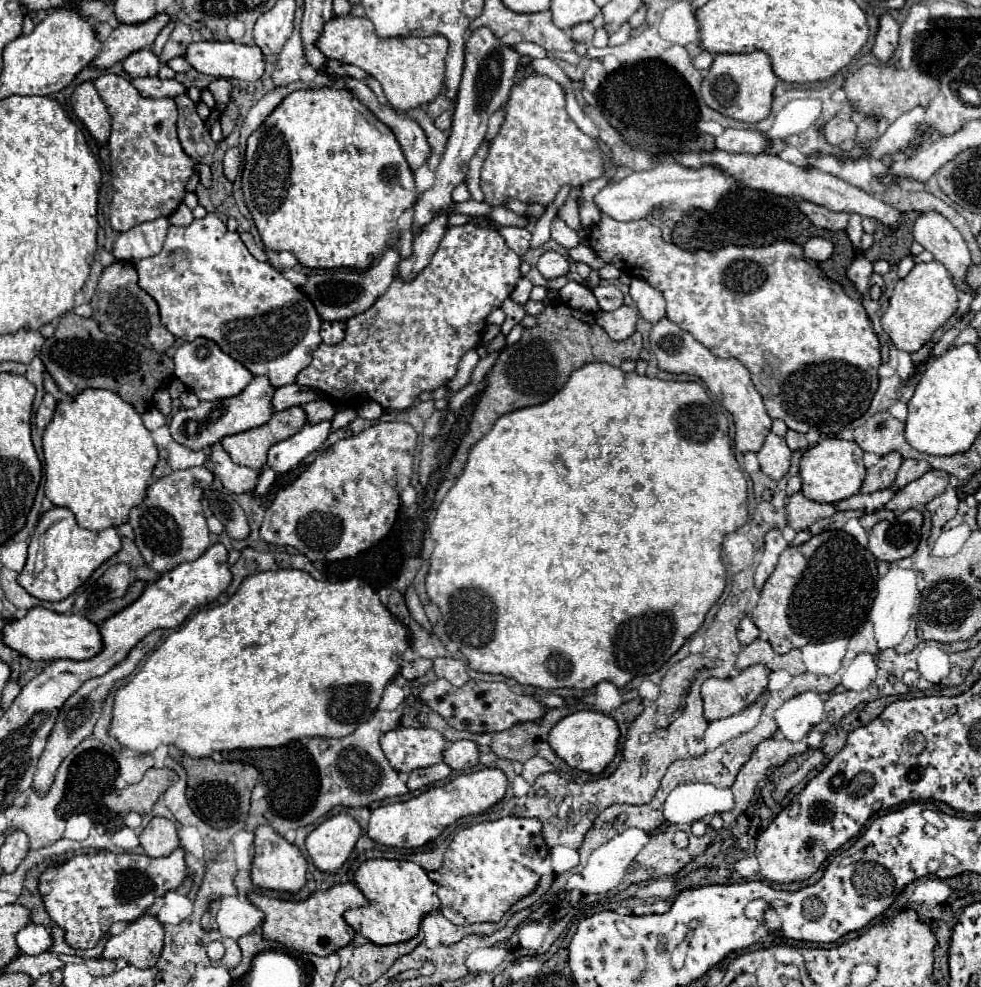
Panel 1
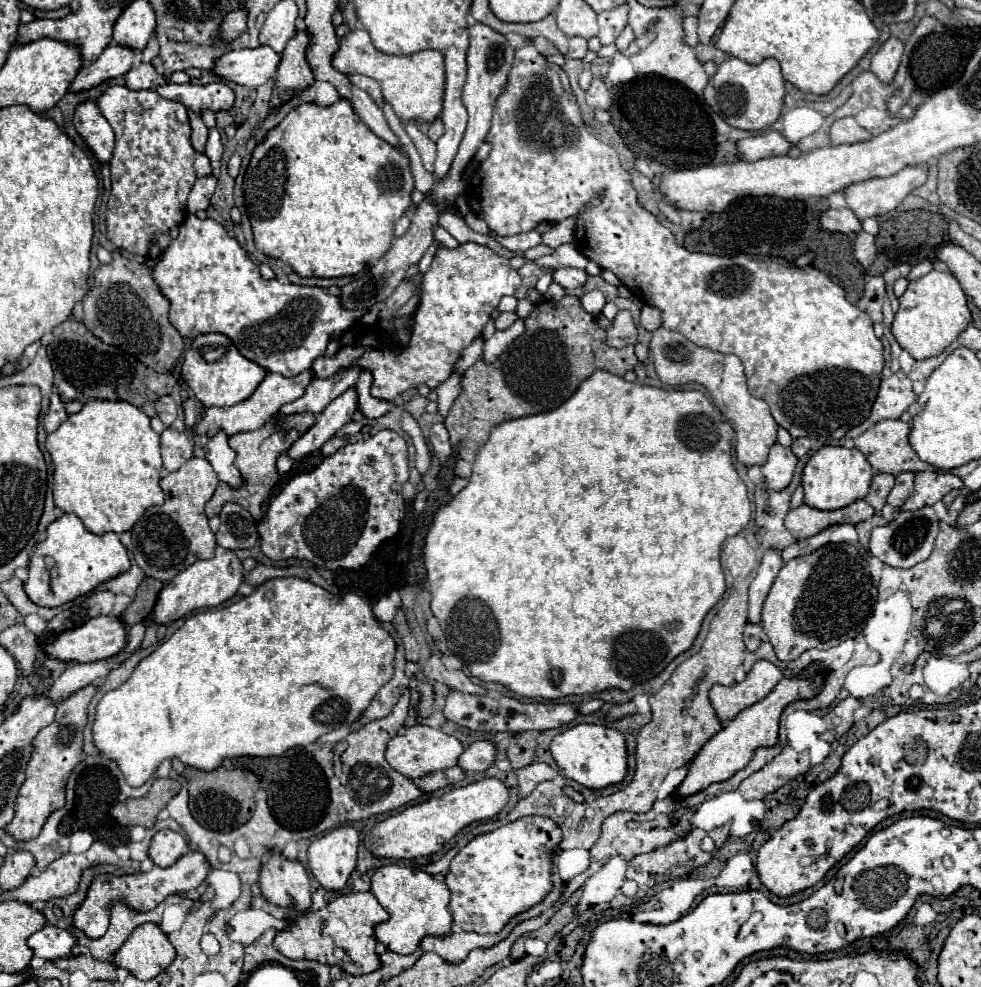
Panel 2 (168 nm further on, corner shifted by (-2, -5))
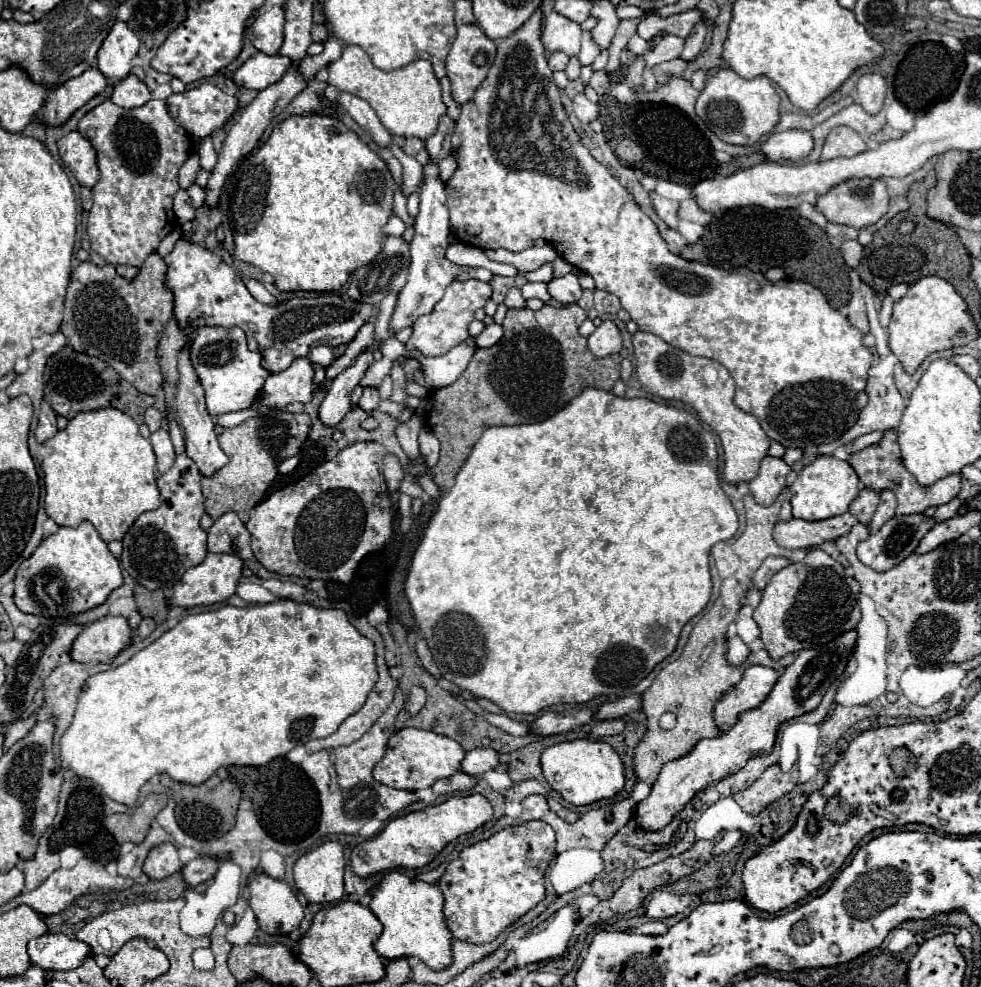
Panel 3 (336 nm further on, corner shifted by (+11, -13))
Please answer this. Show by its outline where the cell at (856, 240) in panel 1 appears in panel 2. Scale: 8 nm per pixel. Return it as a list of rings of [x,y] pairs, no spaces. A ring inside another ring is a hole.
[[[927,164],[907,166],[907,168],[903,168],[901,172],[889,176],[889,178],[871,178],[871,180],[865,180],[865,182],[859,182],[859,184],[851,184],[851,186],[845,188],[847,208],[851,208],[853,214],[859,220],[865,220],[869,216],[877,216],[877,214],[885,214],[889,210],[895,210],[907,194],[911,194],[915,188],[919,188],[919,186],[923,186],[927,182],[927,170],[929,170]]]

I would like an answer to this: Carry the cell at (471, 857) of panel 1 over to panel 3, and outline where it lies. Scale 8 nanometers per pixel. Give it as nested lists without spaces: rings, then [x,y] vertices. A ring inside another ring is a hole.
[[[538,820],[508,826],[488,840],[464,848],[438,882],[446,898],[444,916],[452,936],[470,944],[492,942],[506,926],[544,900],[544,874],[554,856],[554,830]]]

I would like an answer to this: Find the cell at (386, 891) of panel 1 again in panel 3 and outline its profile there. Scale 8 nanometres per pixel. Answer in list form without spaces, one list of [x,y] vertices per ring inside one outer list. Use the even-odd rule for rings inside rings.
[[[390,872],[370,892],[370,910],[384,924],[384,930],[376,942],[376,952],[386,960],[396,958],[420,958],[432,970],[444,970],[452,964],[452,932],[444,920],[444,896],[438,884],[426,884],[412,880],[406,874]]]

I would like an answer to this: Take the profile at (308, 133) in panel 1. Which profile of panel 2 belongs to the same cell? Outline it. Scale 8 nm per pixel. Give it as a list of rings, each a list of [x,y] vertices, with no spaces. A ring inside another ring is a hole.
[[[341,98],[331,106],[319,106],[319,104],[301,104],[293,108],[267,136],[257,148],[253,150],[253,158],[249,162],[249,168],[243,178],[243,194],[245,194],[245,206],[247,206],[247,216],[253,226],[253,238],[257,250],[261,250],[265,256],[271,258],[281,258],[287,262],[299,276],[319,276],[319,278],[335,278],[335,276],[353,276],[375,264],[389,248],[393,242],[393,226],[395,220],[399,220],[407,208],[413,204],[411,192],[413,192],[413,180],[411,180],[411,168],[409,168],[409,158],[397,150],[395,146],[387,144],[383,138],[375,136],[367,124],[357,116],[353,110],[351,102]]]

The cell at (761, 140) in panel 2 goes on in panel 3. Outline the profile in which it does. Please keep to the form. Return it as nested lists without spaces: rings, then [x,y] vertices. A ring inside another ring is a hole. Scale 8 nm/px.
[[[786,130],[774,132],[762,144],[762,152],[772,160],[802,160],[814,148],[814,138],[808,130]]]

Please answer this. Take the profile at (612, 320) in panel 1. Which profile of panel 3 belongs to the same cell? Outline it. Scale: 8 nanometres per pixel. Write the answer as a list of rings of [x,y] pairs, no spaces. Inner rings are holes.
[[[604,320],[588,338],[588,348],[594,356],[610,356],[620,352],[622,338],[620,330],[612,320]]]

